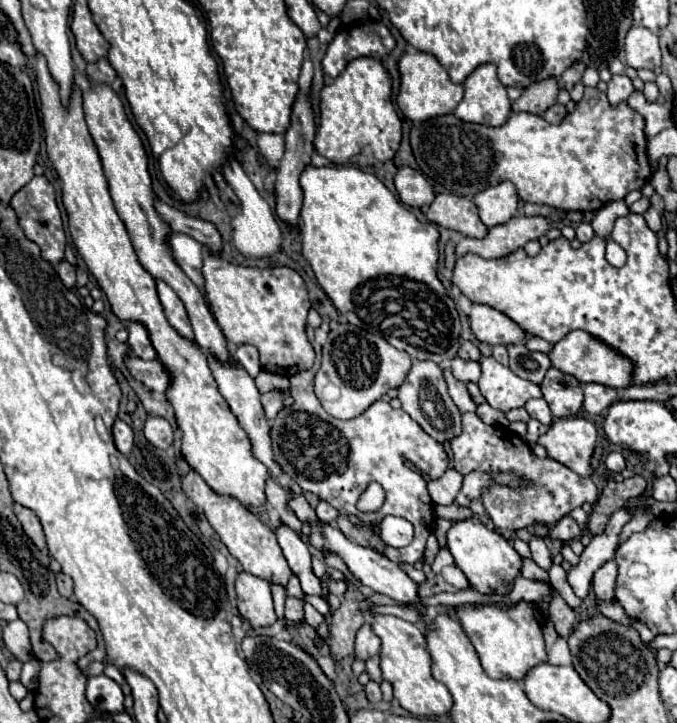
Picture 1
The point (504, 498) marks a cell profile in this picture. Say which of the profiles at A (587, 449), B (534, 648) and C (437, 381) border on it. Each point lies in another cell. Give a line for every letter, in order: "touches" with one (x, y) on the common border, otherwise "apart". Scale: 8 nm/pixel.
A: touches (568, 467)
B: apart
C: touches (461, 428)

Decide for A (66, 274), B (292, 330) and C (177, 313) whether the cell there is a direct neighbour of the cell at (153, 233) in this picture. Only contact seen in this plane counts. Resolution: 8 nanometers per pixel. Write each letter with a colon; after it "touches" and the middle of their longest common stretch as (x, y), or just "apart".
A: apart
B: touches (219, 327)
C: touches (182, 303)

